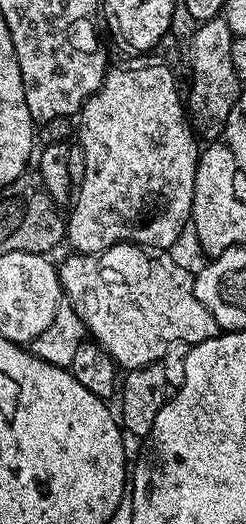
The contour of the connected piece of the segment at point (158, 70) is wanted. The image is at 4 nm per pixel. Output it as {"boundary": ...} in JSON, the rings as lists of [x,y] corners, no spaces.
{"boundary":[[[145,64],[142,68],[113,68],[105,73],[99,90],[81,107],[79,113],[79,147],[85,159],[87,170],[83,174],[83,182],[72,201],[73,213],[67,216],[67,244],[77,254],[105,254],[116,244],[129,244],[125,246],[145,246],[150,244],[153,250],[169,250],[169,247],[181,236],[181,231],[186,231],[193,215],[193,187],[195,186],[195,170],[199,159],[199,140],[195,135],[188,119],[187,108],[183,103],[183,96],[177,93],[177,84],[173,81],[173,72],[165,64]]]}

